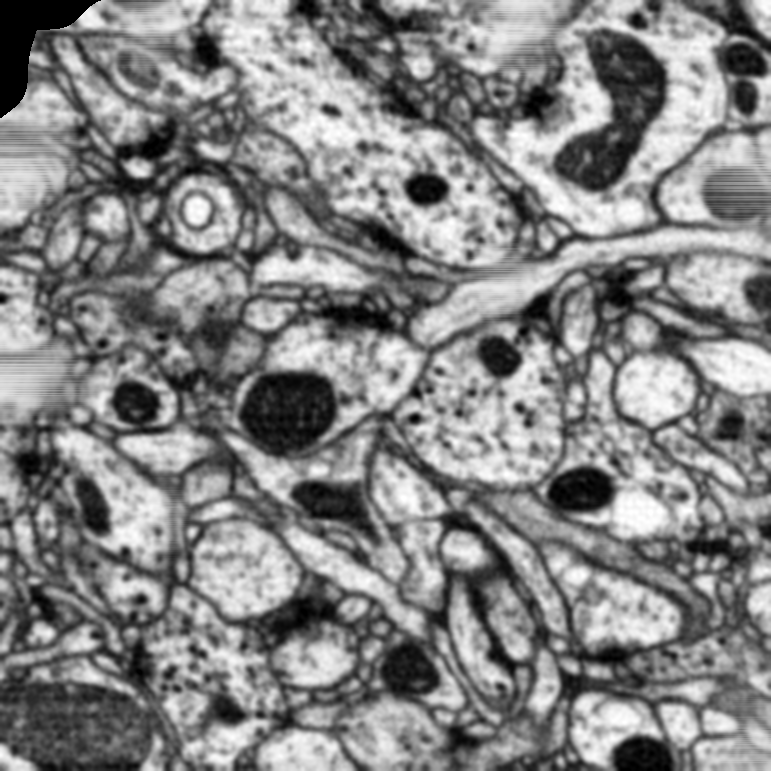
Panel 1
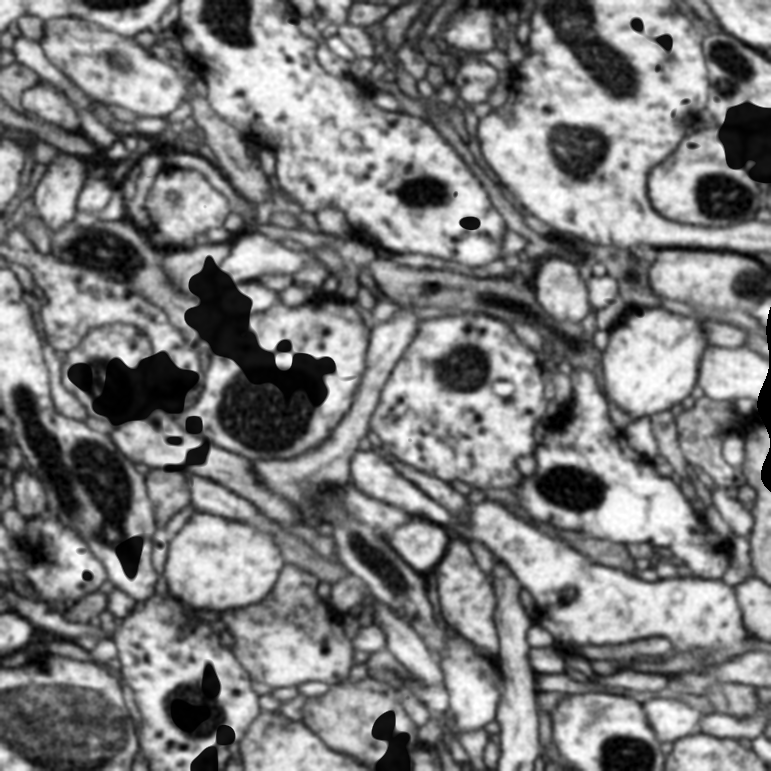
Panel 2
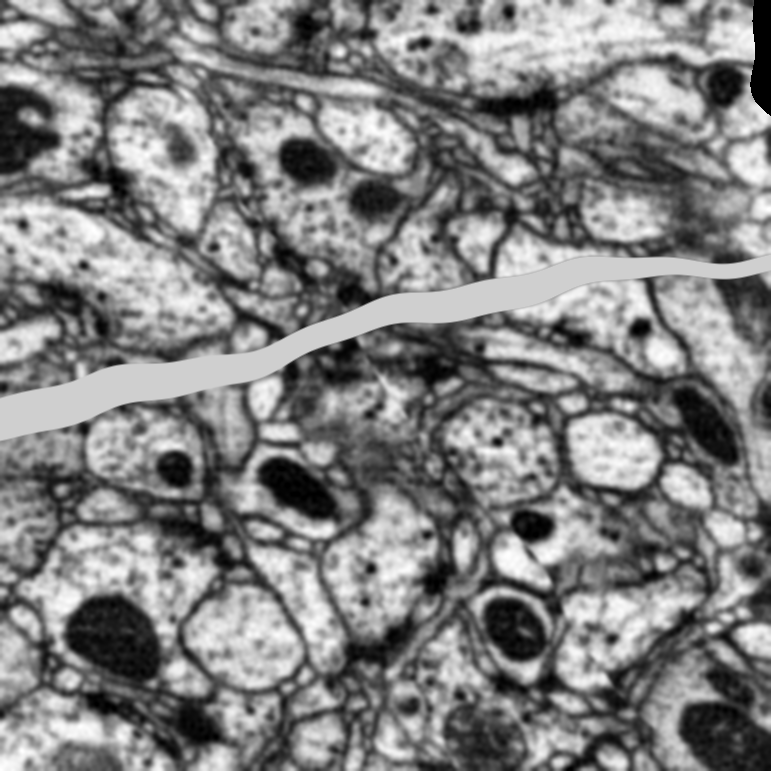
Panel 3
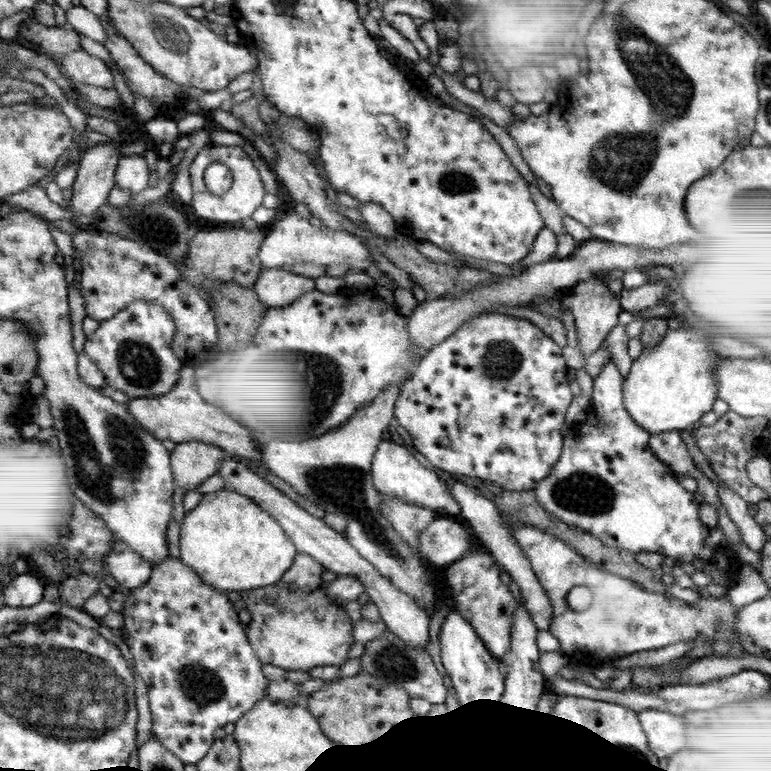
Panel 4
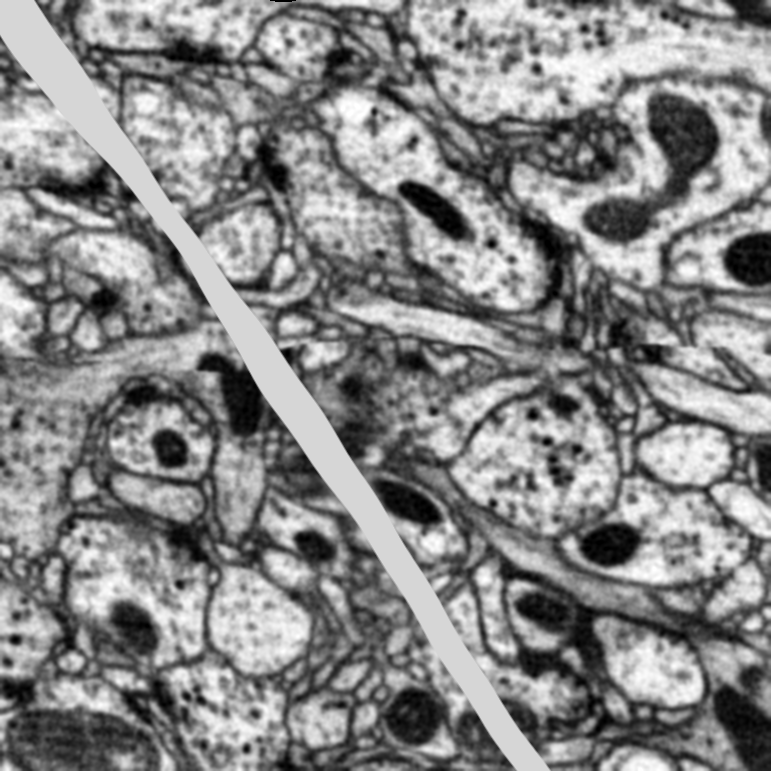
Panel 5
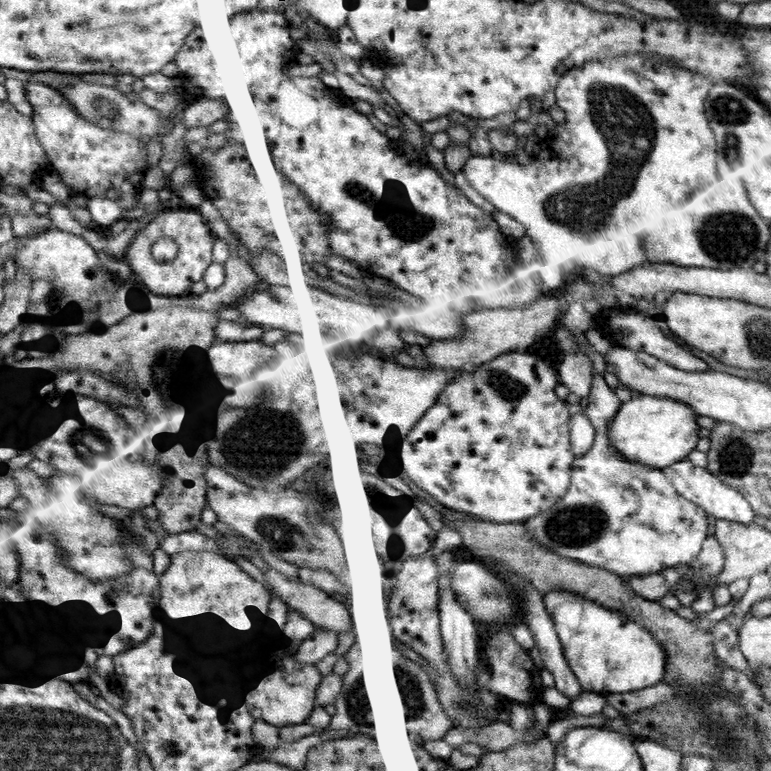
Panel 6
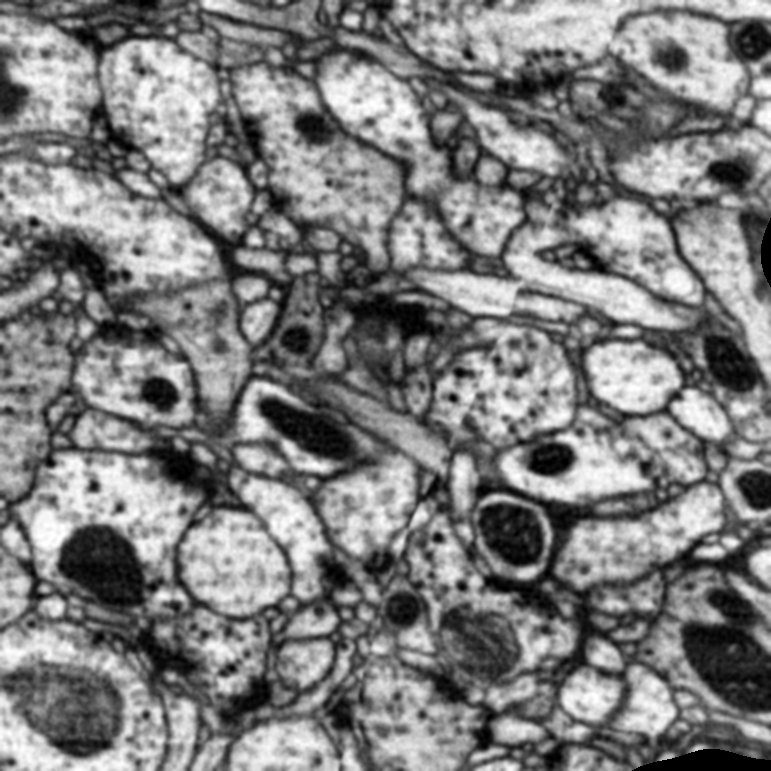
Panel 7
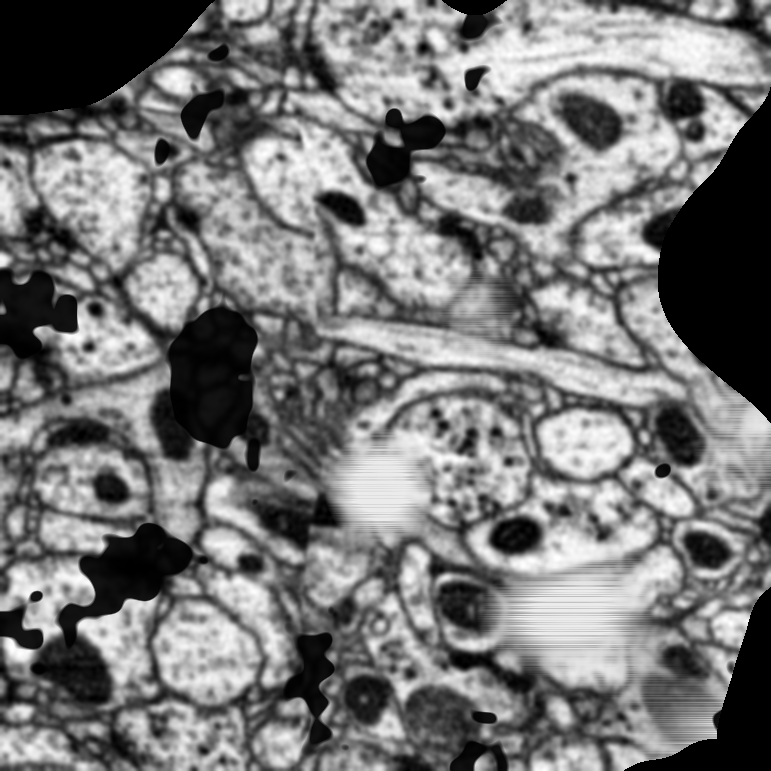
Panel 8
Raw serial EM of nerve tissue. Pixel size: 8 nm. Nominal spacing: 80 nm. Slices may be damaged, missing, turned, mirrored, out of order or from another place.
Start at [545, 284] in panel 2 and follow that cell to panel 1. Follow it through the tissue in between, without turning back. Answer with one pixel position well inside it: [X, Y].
[580, 316]

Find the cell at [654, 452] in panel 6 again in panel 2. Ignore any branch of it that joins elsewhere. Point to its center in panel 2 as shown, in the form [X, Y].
[652, 358]

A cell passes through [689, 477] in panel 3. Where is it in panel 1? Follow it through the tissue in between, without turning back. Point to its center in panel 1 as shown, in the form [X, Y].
[690, 451]

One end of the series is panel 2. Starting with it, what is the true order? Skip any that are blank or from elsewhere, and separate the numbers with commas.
2, 4, 1, 6, 5, 8, 7, 3

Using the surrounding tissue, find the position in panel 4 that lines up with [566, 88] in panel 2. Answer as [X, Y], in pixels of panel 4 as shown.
[616, 95]

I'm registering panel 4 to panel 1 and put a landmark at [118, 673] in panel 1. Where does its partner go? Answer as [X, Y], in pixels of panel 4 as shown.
[100, 636]

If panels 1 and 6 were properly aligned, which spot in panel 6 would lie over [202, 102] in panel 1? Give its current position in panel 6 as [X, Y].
[172, 141]

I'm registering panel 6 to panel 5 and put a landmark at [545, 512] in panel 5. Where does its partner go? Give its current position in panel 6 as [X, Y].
[500, 495]

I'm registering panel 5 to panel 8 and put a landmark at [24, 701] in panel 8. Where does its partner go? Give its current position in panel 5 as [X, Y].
[80, 650]

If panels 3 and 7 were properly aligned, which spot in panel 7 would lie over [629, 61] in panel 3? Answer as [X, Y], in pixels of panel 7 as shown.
[652, 18]

